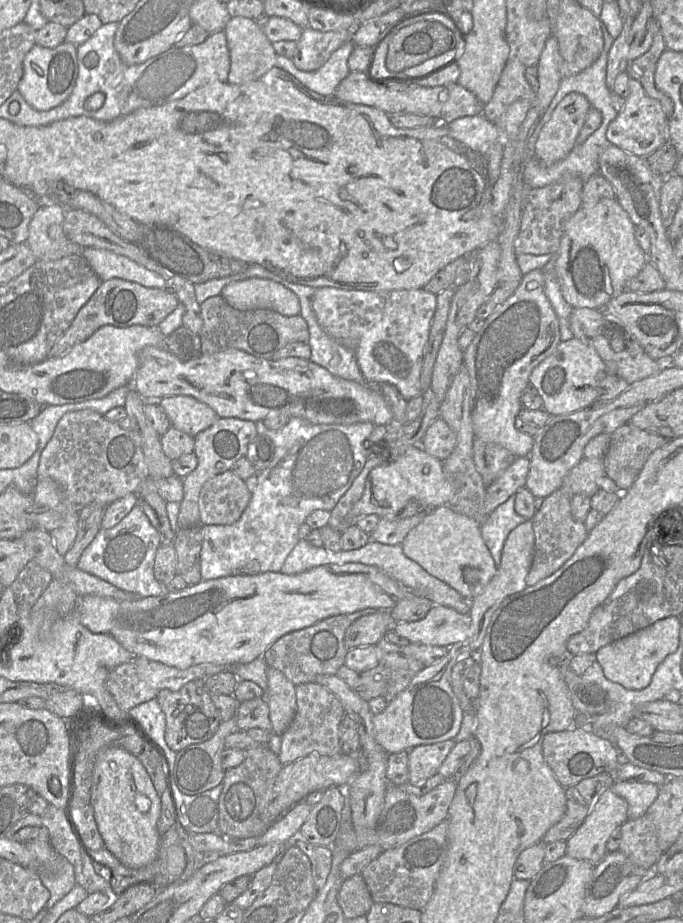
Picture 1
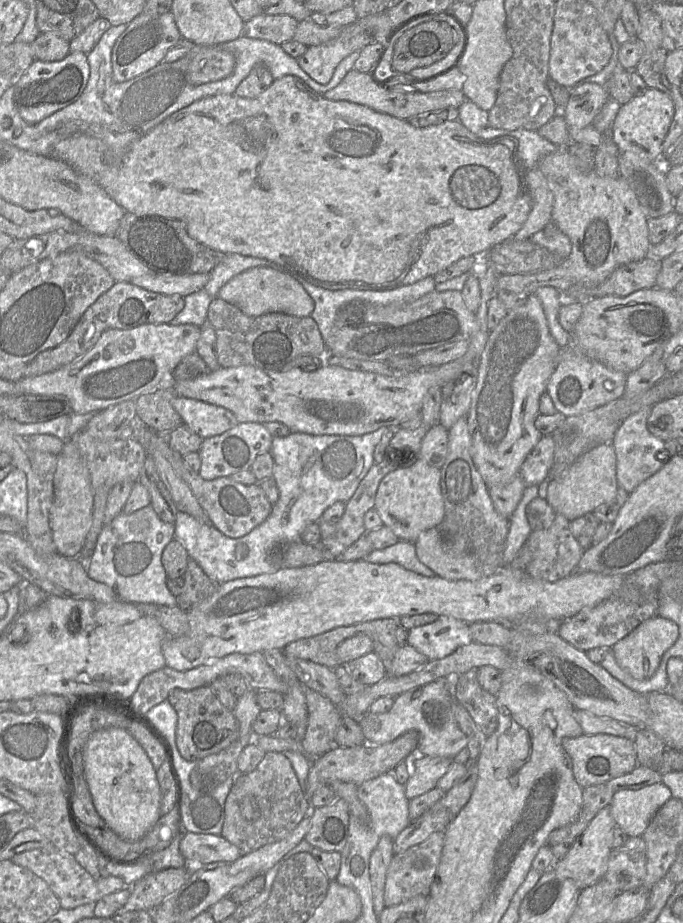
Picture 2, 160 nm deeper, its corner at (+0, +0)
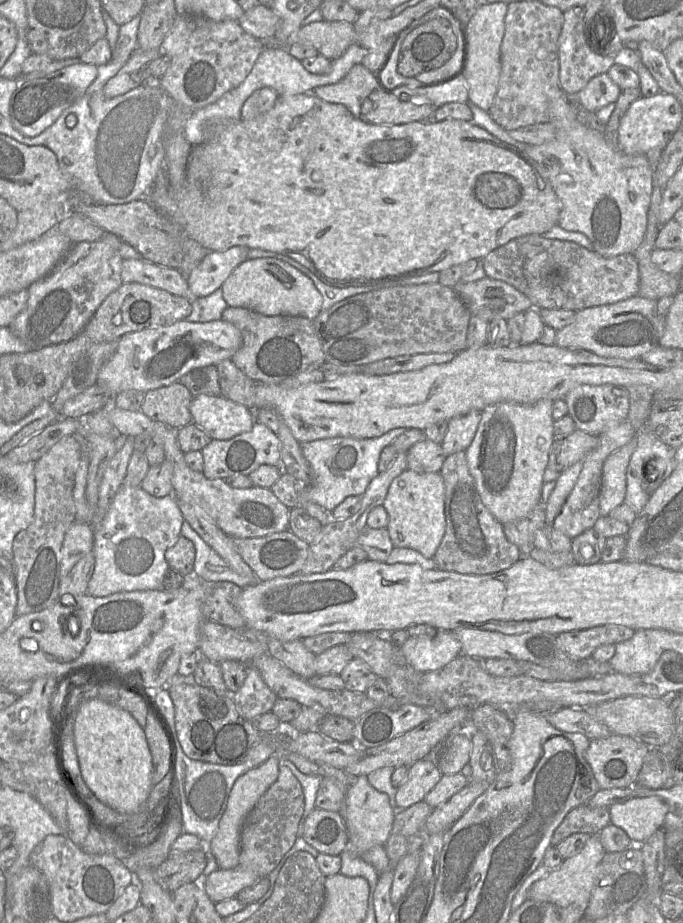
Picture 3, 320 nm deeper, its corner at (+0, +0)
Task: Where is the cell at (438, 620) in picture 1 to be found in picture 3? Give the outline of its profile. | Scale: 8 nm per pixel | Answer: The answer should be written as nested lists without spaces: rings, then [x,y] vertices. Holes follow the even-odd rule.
[[[438,630],[435,637],[409,636],[399,648],[407,662],[421,673],[440,669],[462,654],[460,641],[446,630]]]

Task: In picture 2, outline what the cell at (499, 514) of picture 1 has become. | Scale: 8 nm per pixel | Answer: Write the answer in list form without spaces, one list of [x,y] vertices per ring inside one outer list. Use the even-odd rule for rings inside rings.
[[[527,486],[515,511],[508,518],[508,534],[503,553],[503,565],[509,565],[533,531],[526,516],[526,507],[538,497],[538,486]]]

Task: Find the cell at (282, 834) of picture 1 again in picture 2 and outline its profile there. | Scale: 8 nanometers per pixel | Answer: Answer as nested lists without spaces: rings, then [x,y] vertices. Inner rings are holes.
[[[312,811],[306,819],[298,824],[292,833],[283,840],[267,844],[229,864],[229,873],[237,874],[243,870],[251,870],[264,874],[271,869],[283,856],[301,842],[311,826]]]

